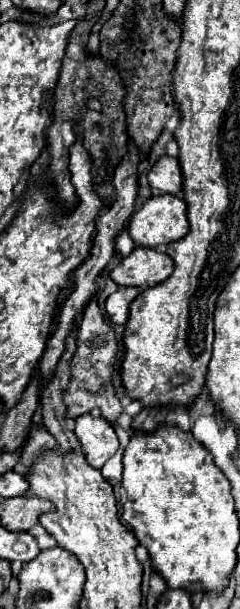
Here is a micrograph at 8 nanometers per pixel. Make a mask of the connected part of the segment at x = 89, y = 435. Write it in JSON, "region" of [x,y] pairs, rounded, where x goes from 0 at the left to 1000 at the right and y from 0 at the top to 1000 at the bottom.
{"region":[[[371,678],[321,685],[313,691],[313,714],[363,747],[363,757],[396,770],[421,770],[438,757],[496,737],[471,698],[438,685],[388,685]]]}

